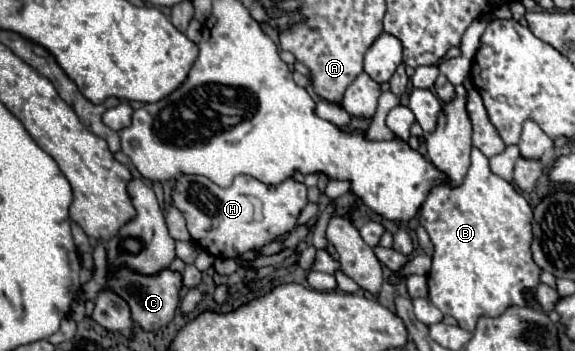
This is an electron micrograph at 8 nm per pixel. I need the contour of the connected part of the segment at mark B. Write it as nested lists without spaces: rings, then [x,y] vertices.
[[[472,149],[472,165],[464,177],[464,181],[456,187],[434,187],[428,195],[428,199],[424,201],[422,209],[420,209],[420,225],[428,231],[432,243],[434,243],[434,255],[432,255],[432,269],[428,273],[428,287],[430,287],[430,301],[444,313],[444,315],[452,315],[458,325],[466,331],[474,331],[476,329],[476,321],[478,317],[498,317],[502,315],[510,305],[518,305],[518,307],[524,307],[528,305],[528,299],[526,299],[526,291],[534,293],[534,299],[536,299],[536,289],[540,285],[540,273],[542,269],[538,265],[534,265],[534,259],[532,259],[532,253],[530,253],[530,245],[532,245],[532,229],[530,229],[530,217],[532,217],[532,207],[530,203],[526,201],[526,197],[514,189],[514,185],[498,175],[494,175],[488,167],[488,159],[478,151],[478,149]]]

